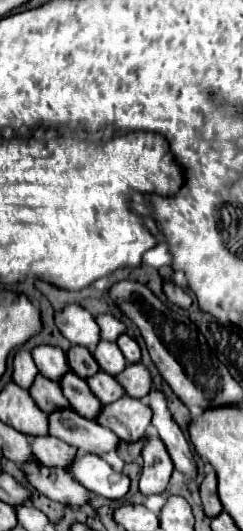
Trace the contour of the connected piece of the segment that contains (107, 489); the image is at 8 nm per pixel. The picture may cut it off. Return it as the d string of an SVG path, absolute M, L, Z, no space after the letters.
M97 455L77 457L71 463L69 471L81 485L85 485L95 495L107 499L123 499L129 493L129 477L113 471L111 465Z

